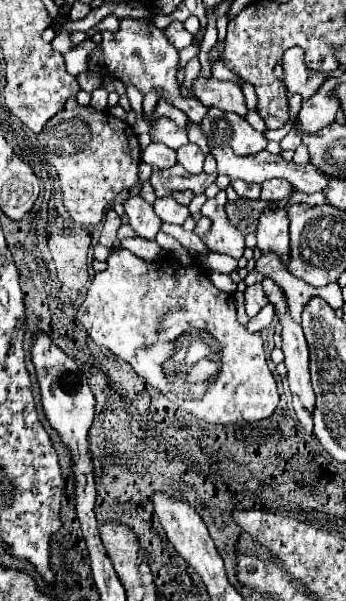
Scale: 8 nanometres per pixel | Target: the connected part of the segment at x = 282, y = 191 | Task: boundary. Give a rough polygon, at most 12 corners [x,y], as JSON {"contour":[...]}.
{"contour":[[285,180],[263,182],[261,200],[285,200],[293,186]]}

